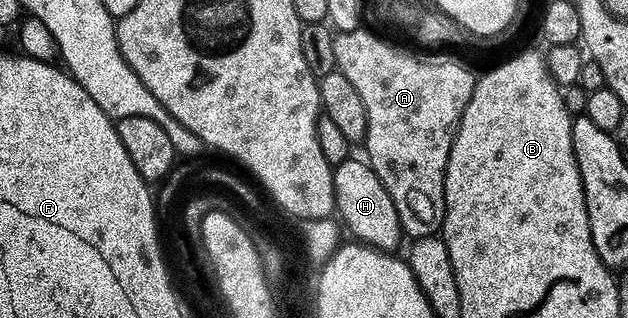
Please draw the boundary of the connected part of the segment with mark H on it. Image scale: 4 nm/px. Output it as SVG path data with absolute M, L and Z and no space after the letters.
M349 157L346 161L335 164L332 176L338 219L346 228L347 234L349 231L352 234L349 236L355 237L359 242L367 243L370 247L376 247L379 251L395 252L400 239L402 240L398 209L394 209L394 201L390 201L386 185L378 181L370 164L363 158Z

